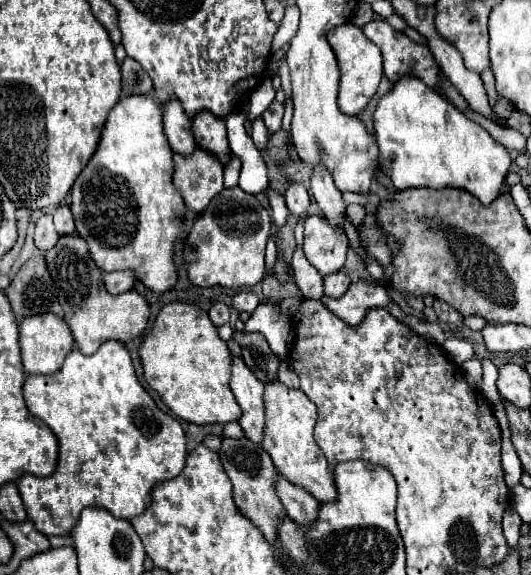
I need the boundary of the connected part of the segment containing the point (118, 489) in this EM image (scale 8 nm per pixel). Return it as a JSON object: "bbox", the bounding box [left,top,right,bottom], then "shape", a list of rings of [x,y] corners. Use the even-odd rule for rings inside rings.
{"bbox":[16,340,186,536],"shape":[[[116,340],[104,342],[96,354],[84,356],[74,348],[60,372],[56,374],[30,374],[24,382],[24,398],[32,416],[44,420],[58,436],[60,456],[58,468],[48,478],[32,474],[22,476],[16,486],[28,510],[28,518],[36,530],[46,536],[70,534],[80,518],[82,508],[104,508],[116,518],[130,520],[148,508],[150,494],[158,482],[176,478],[186,464],[186,436],[180,422],[164,414],[152,400],[152,396],[140,386],[132,358],[124,344]]]}

